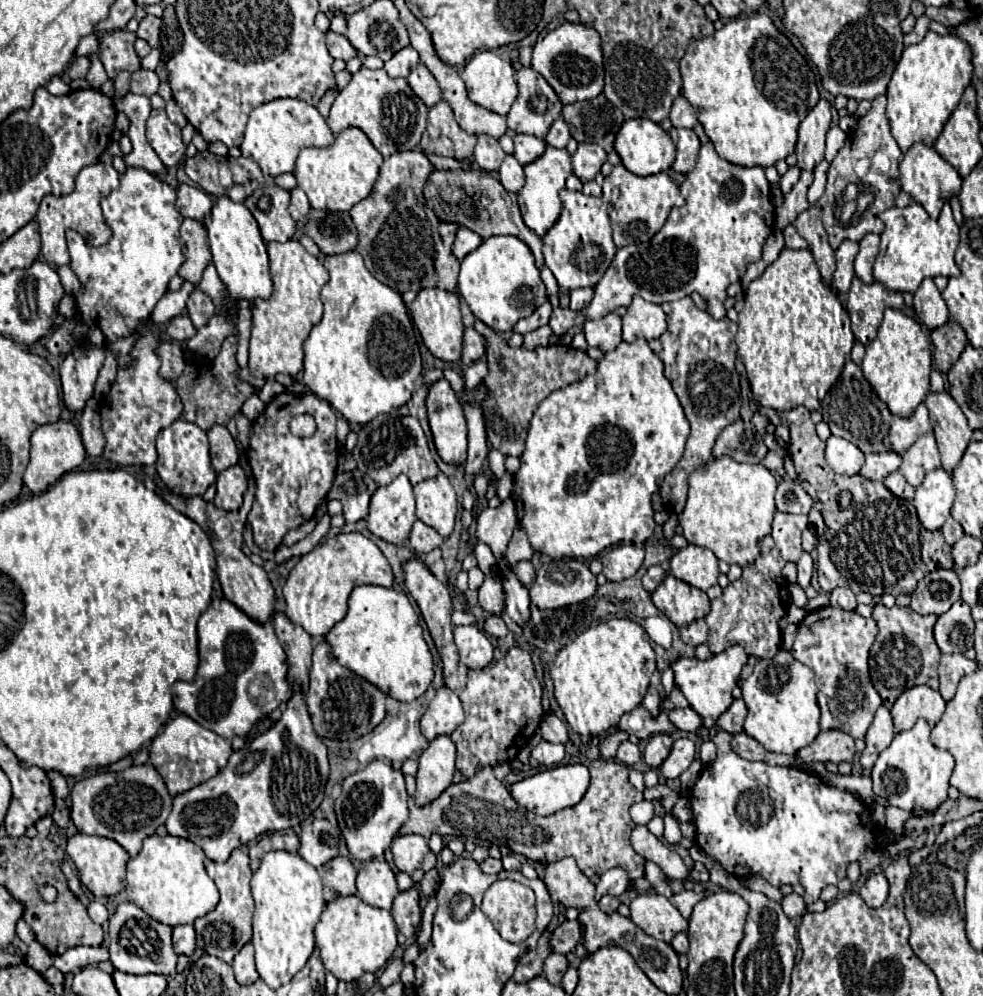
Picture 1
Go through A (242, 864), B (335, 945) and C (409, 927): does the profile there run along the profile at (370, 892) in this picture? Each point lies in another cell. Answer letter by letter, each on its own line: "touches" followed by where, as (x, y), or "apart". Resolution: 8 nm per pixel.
A: apart
B: touches (370, 905)
C: touches (393, 899)

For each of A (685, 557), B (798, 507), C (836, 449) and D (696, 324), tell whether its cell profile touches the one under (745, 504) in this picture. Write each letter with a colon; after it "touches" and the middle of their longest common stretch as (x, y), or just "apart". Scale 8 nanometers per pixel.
A: touches (705, 547)
B: touches (775, 495)
C: apart
D: touches (687, 484)

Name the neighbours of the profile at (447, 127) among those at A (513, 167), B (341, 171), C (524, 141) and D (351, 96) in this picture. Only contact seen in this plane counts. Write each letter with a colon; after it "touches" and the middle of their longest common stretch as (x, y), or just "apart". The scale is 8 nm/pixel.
A: apart
B: apart
C: apart
D: touches (425, 128)

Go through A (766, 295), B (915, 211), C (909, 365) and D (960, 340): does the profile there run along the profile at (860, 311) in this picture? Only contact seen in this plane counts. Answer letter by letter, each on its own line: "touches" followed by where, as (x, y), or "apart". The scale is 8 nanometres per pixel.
A: touches (849, 320)
B: touches (888, 288)
C: touches (882, 320)
D: apart

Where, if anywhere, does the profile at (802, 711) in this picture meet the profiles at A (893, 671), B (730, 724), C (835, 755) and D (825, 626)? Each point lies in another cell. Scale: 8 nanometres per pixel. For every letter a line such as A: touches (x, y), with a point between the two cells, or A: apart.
A: apart
B: touches (746, 712)
C: touches (808, 744)
D: touches (815, 684)

